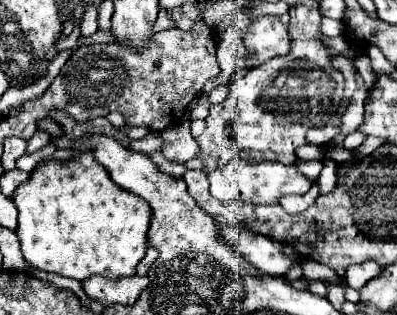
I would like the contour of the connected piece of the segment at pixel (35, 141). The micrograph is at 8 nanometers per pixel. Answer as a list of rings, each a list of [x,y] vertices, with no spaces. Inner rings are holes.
[[[38,130],[30,140],[28,140],[28,148],[26,148],[26,154],[34,154],[36,150],[40,150],[40,148],[44,148],[44,146],[48,146],[50,142],[54,142],[54,138],[48,134],[48,132],[44,132],[44,130]]]

